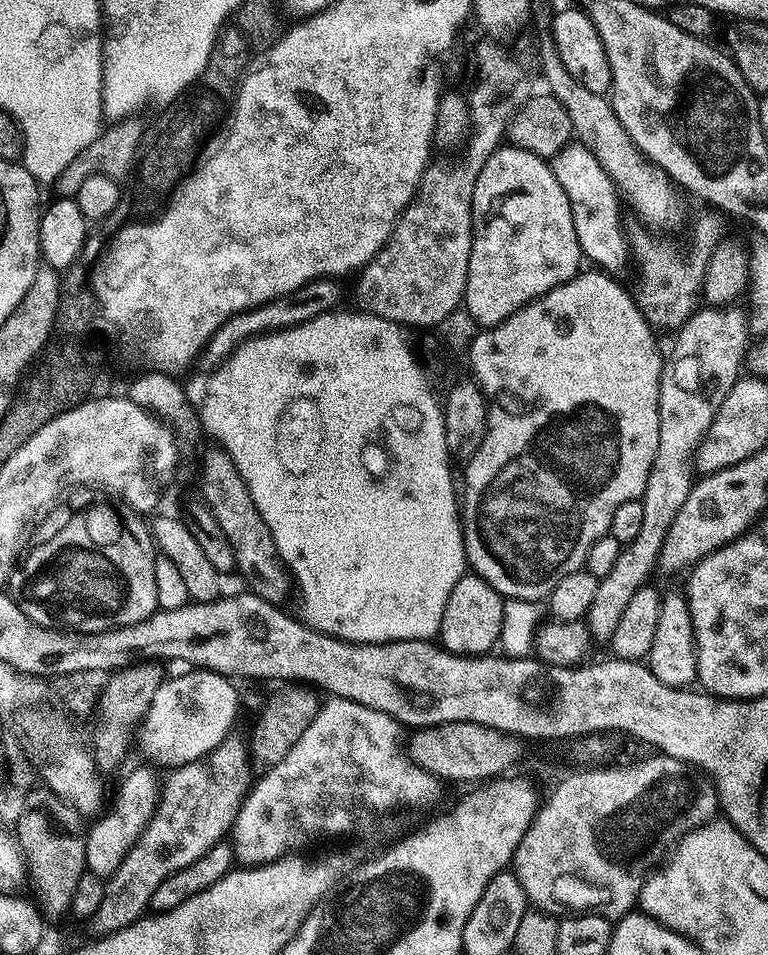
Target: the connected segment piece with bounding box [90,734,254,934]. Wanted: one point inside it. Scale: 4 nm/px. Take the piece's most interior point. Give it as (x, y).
(198, 804)

